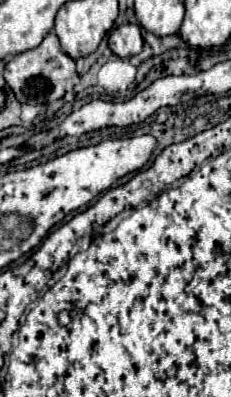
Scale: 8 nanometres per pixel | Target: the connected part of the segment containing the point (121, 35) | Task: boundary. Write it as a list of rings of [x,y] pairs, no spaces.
[[[121,25],[109,35],[109,47],[115,55],[119,57],[131,57],[141,53],[143,47],[143,37],[141,37],[141,27],[139,25]]]

